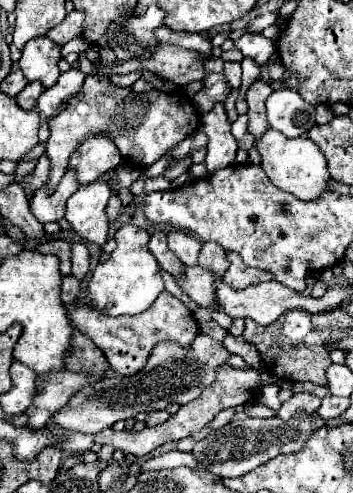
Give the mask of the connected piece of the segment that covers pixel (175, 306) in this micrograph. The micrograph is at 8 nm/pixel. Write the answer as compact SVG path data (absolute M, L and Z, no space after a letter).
M168 291L160 293L160 297L152 303L150 309L146 309L140 315L120 315L120 317L110 317L104 315L102 311L90 307L90 305L70 305L70 319L74 323L74 327L84 333L86 337L90 337L106 355L110 369L116 375L136 375L146 363L148 357L152 353L152 349L158 345L158 341L174 341L178 345L182 345L184 349L190 349L192 341L198 335L198 323L192 315L192 311L174 295L170 295Z

